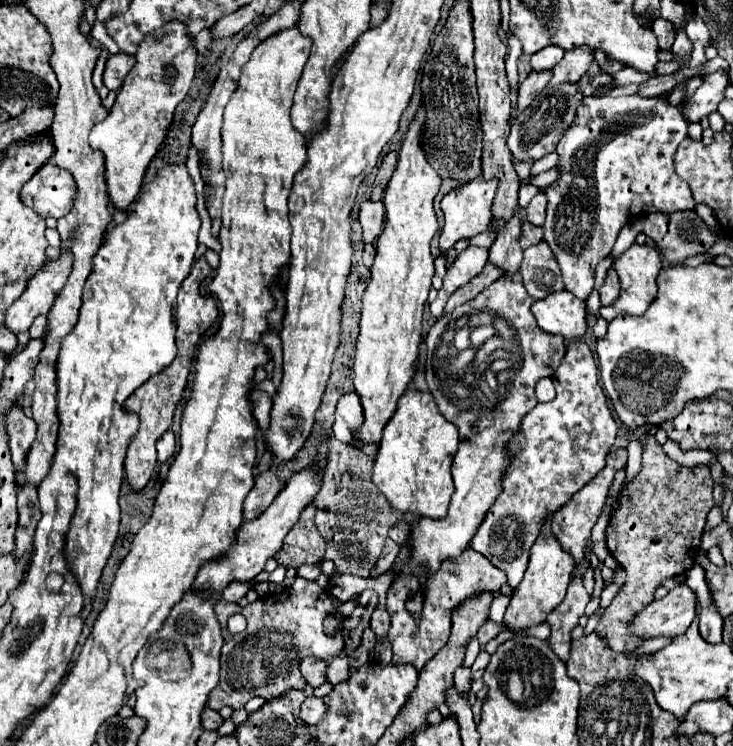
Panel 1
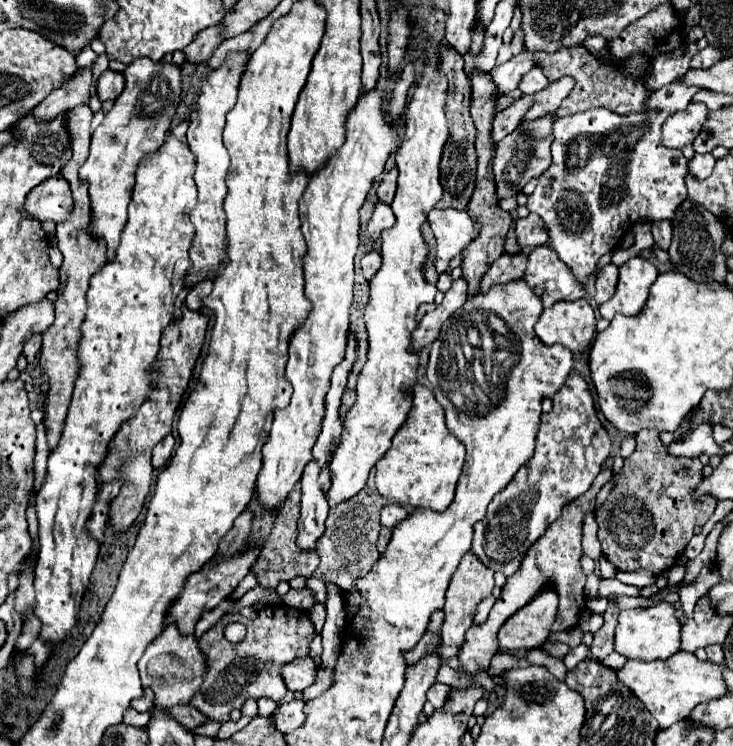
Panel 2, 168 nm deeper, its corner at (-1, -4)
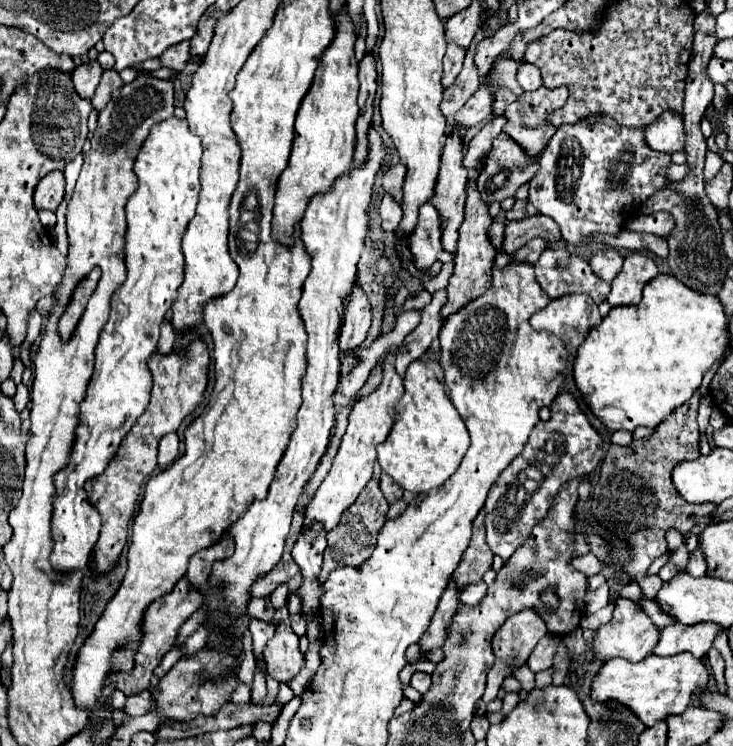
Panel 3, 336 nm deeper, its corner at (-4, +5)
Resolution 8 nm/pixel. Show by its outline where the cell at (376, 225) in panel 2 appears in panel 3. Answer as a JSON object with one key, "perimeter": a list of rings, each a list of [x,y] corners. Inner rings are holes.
{"perimeter":[[[385,194],[383,200],[381,200],[381,206],[379,206],[379,214],[381,214],[381,220],[383,220],[383,230],[385,232],[393,232],[395,226],[401,222],[401,206],[389,196]]]}

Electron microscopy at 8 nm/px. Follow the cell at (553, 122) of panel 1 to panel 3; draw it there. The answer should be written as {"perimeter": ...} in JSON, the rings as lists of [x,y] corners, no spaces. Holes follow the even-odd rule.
{"perimeter":[[[501,132],[497,136],[497,140],[493,142],[493,148],[491,148],[491,152],[487,156],[485,168],[483,168],[483,172],[481,172],[479,180],[477,180],[477,188],[479,188],[479,192],[483,196],[483,200],[487,200],[489,204],[491,202],[501,202],[501,200],[513,196],[517,192],[517,188],[521,184],[529,182],[537,172],[539,172],[539,158],[529,160],[527,152],[511,136]]]}

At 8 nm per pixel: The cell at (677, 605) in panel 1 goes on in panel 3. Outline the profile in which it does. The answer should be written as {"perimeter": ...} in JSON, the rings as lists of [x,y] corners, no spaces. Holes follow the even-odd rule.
{"perimeter":[[[619,598],[615,602],[615,610],[613,610],[613,618],[609,624],[603,624],[593,640],[593,652],[595,658],[599,660],[607,660],[607,658],[625,658],[629,662],[641,662],[643,658],[647,658],[649,654],[653,654],[653,648],[659,642],[659,626],[655,626],[651,622],[651,618],[645,614],[645,610],[629,600],[629,598]]]}

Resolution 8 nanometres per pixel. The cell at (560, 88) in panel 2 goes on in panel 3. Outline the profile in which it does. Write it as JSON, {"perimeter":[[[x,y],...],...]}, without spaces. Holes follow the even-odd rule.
{"perimeter":[[[559,86],[559,88],[537,88],[533,92],[523,92],[507,110],[505,116],[509,116],[507,126],[503,128],[503,132],[507,132],[517,144],[523,144],[523,148],[527,148],[527,154],[539,156],[541,150],[547,146],[547,140],[553,136],[556,131],[555,126],[549,122],[549,114],[555,108],[561,108],[565,104],[569,96],[569,88],[567,86]]]}

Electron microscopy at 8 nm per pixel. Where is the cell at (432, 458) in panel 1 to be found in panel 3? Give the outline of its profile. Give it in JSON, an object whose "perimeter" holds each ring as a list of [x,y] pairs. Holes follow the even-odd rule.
{"perimeter":[[[419,360],[411,362],[405,372],[405,394],[397,408],[399,416],[395,418],[395,426],[391,428],[389,438],[377,448],[377,460],[383,472],[403,490],[415,494],[439,488],[459,468],[469,448],[469,432],[461,416],[455,412],[455,406],[435,372]]]}

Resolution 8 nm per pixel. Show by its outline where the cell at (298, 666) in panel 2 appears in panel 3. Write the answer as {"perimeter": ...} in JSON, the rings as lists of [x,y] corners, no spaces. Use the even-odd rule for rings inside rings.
{"perimeter":[[[277,610],[273,618],[277,632],[265,646],[267,672],[279,682],[293,680],[305,666],[305,656],[299,650],[299,636],[293,630],[289,630],[289,624],[285,620],[291,620],[289,610]]]}

